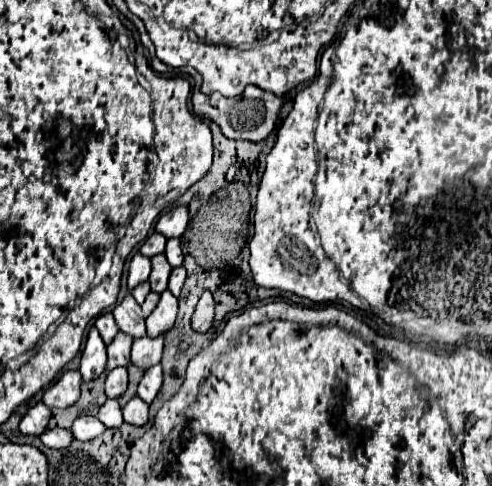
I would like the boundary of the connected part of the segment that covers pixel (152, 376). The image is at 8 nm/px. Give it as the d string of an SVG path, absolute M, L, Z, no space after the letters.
M157 364L157 366L151 366L151 368L145 372L143 380L139 382L137 396L139 396L139 398L143 398L143 402L151 404L151 402L153 402L153 398L155 398L155 396L159 394L159 390L161 390L161 382L163 382L161 366L159 366L159 364Z

